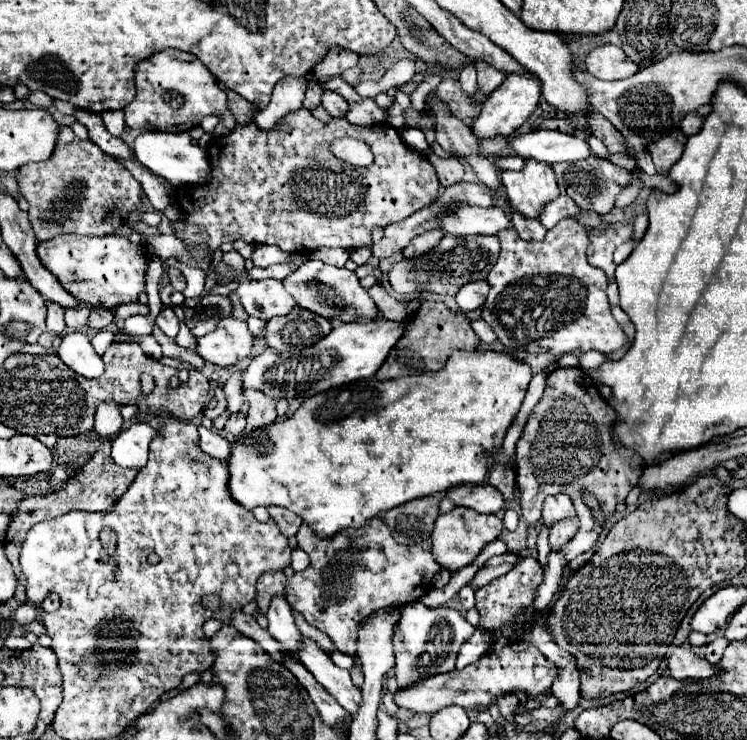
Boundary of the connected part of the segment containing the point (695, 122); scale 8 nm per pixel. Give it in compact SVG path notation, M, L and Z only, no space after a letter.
M697 111L687 113L687 117L683 117L683 121L681 121L681 129L685 135L695 135L695 133L699 133L701 127L703 127L703 117L699 117Z

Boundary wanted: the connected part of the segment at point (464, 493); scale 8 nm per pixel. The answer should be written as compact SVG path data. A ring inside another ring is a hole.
M461 485L447 491L447 497L479 513L499 513L505 507L503 495L491 485Z

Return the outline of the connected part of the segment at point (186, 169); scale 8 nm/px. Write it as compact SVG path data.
M161 131L141 133L133 141L133 155L149 171L167 179L175 187L179 187L179 185L201 185L201 183L207 183L207 179L211 179L207 153L197 143L193 143L189 133L161 133Z

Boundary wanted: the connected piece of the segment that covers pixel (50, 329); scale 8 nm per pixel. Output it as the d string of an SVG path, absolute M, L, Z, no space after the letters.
M47 303L47 327L45 333L57 333L61 335L65 331L65 319L63 319L63 307L57 303Z

